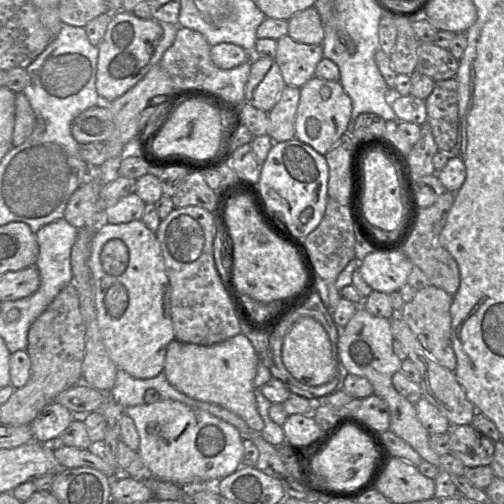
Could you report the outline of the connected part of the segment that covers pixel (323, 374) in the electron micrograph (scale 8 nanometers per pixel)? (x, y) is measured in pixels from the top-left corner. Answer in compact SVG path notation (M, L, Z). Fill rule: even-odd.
M313 317L297 320L286 334L282 344L282 362L290 374L307 386L329 383L337 374L337 361L333 357L331 342L324 327Z

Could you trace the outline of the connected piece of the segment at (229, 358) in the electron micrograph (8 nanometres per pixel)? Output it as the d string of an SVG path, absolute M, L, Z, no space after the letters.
M242 333L210 346L174 339L167 346L163 372L169 383L181 393L219 405L241 417L252 430L260 432L264 422L257 410L253 385L258 362L258 354Z

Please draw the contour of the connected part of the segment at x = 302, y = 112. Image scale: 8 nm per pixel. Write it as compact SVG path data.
M313 76L300 88L300 98L294 120L295 138L326 155L346 132L352 114L352 101L340 81Z

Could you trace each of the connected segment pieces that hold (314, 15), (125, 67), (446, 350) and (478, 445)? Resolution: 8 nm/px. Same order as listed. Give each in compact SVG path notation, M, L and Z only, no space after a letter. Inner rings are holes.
M312 6L293 14L288 20L288 35L300 43L322 45L325 30L317 9Z
M123 10L113 14L106 33L98 45L96 89L101 100L104 103L111 103L140 81L161 61L165 51L173 44L179 27L178 24L153 17L142 19L132 12Z
M429 285L417 290L414 298L410 302L404 302L402 309L400 312L396 312L396 315L399 315L407 323L422 346L440 365L454 372L456 369L456 355L451 343L450 315L452 297L446 291L434 285Z
M471 424L451 426L448 431L450 437L450 454L460 459L465 467L490 465L495 447L490 438L480 434Z

